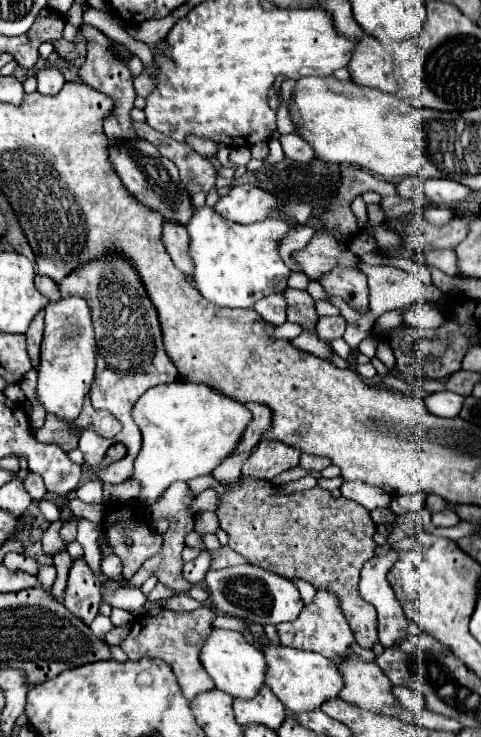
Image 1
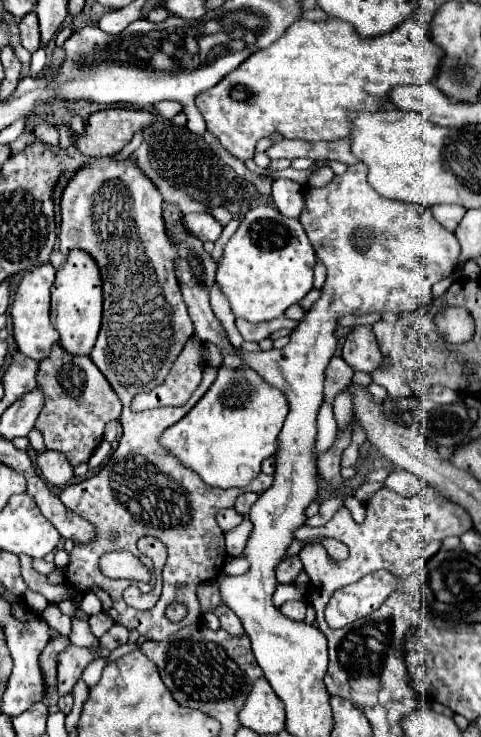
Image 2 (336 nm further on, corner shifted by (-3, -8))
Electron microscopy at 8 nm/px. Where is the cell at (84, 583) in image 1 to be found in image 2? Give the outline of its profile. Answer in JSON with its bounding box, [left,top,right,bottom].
[57,646,93,696]

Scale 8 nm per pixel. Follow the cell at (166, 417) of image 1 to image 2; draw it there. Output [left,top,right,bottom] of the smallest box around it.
[161,368,287,488]

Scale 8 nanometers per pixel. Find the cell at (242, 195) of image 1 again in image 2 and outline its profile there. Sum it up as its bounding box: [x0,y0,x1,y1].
[183,212,223,242]

